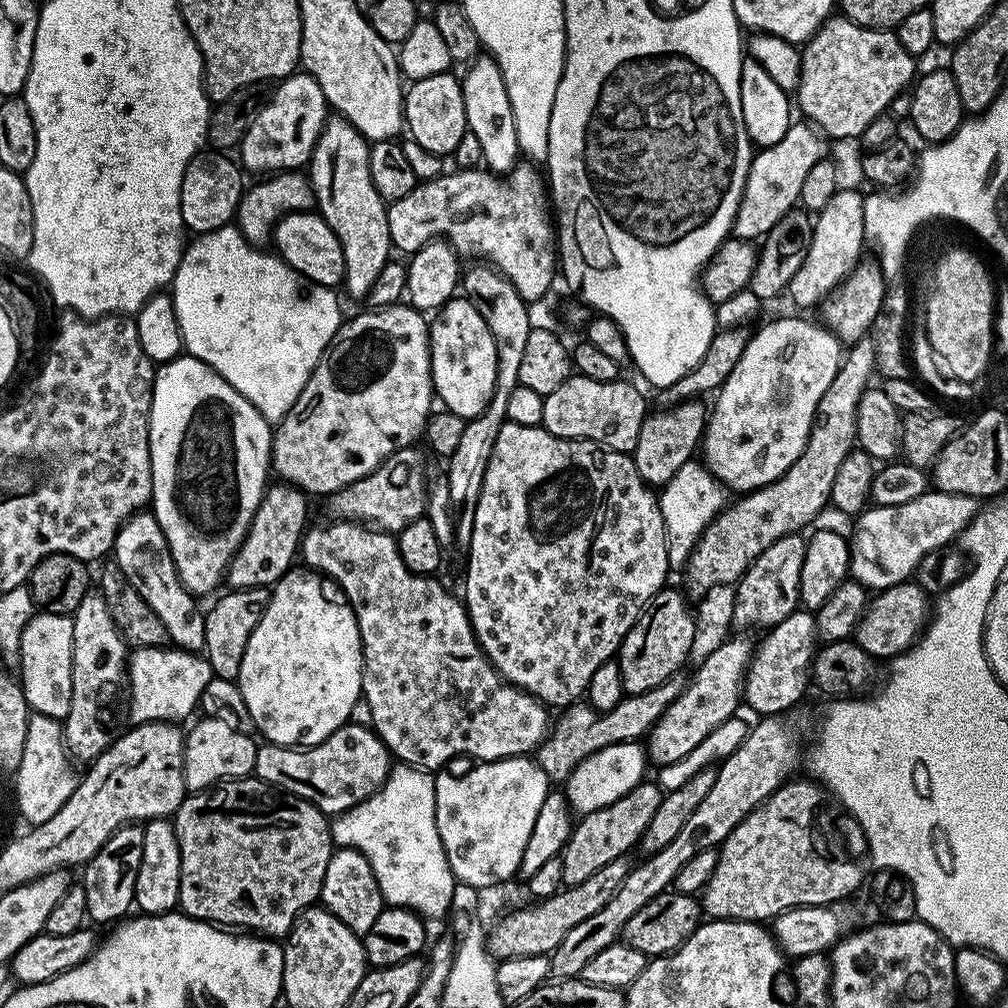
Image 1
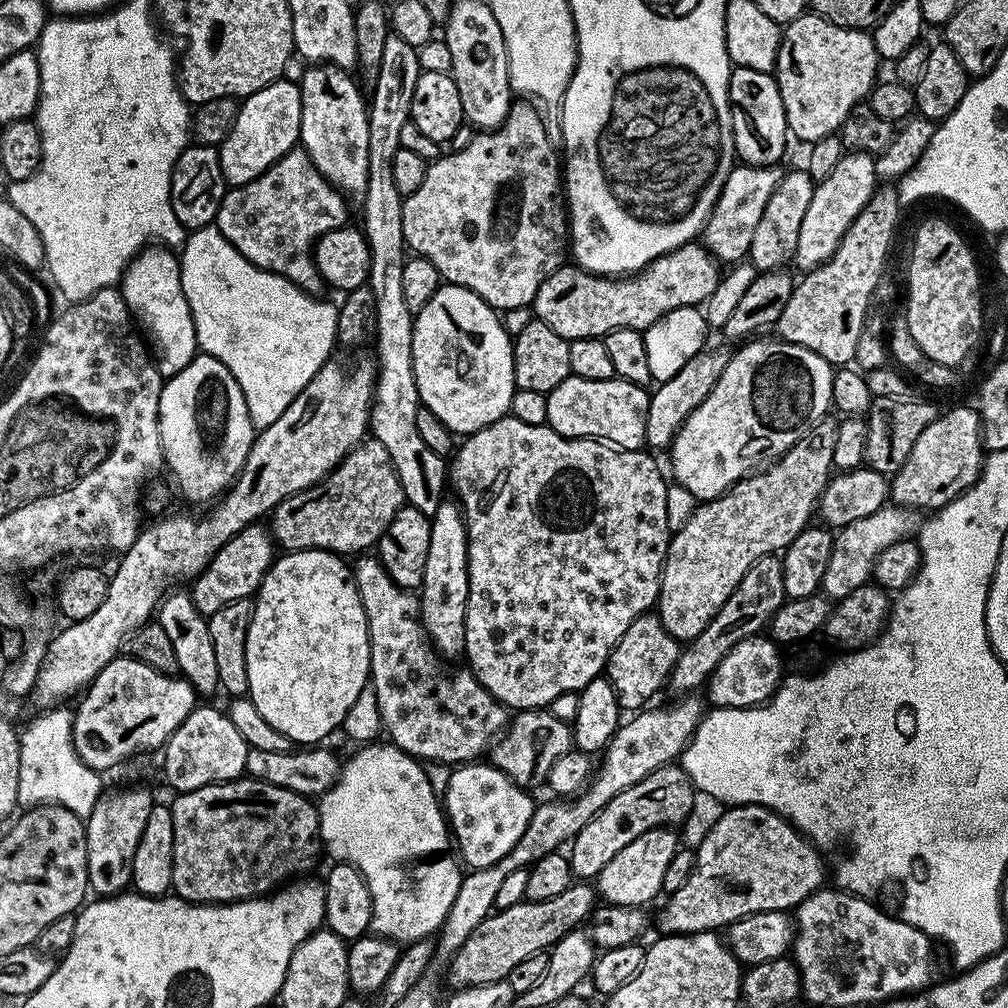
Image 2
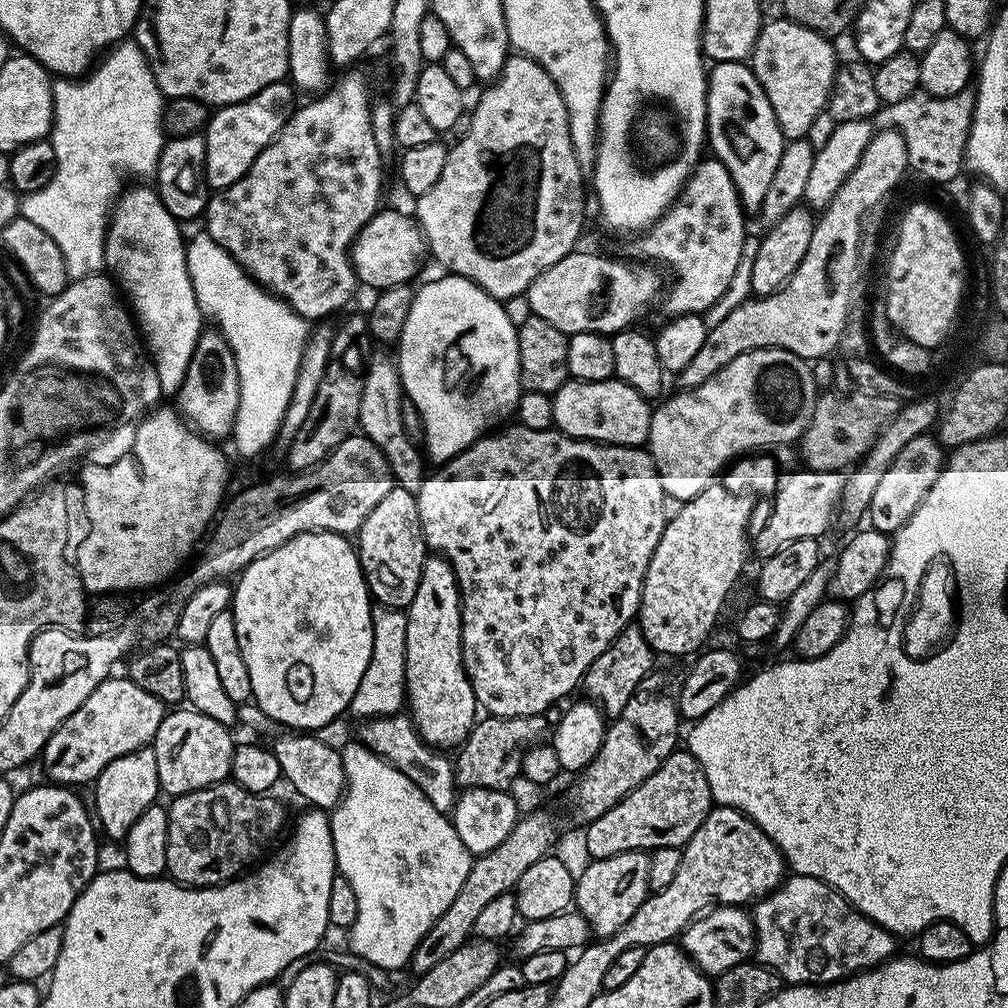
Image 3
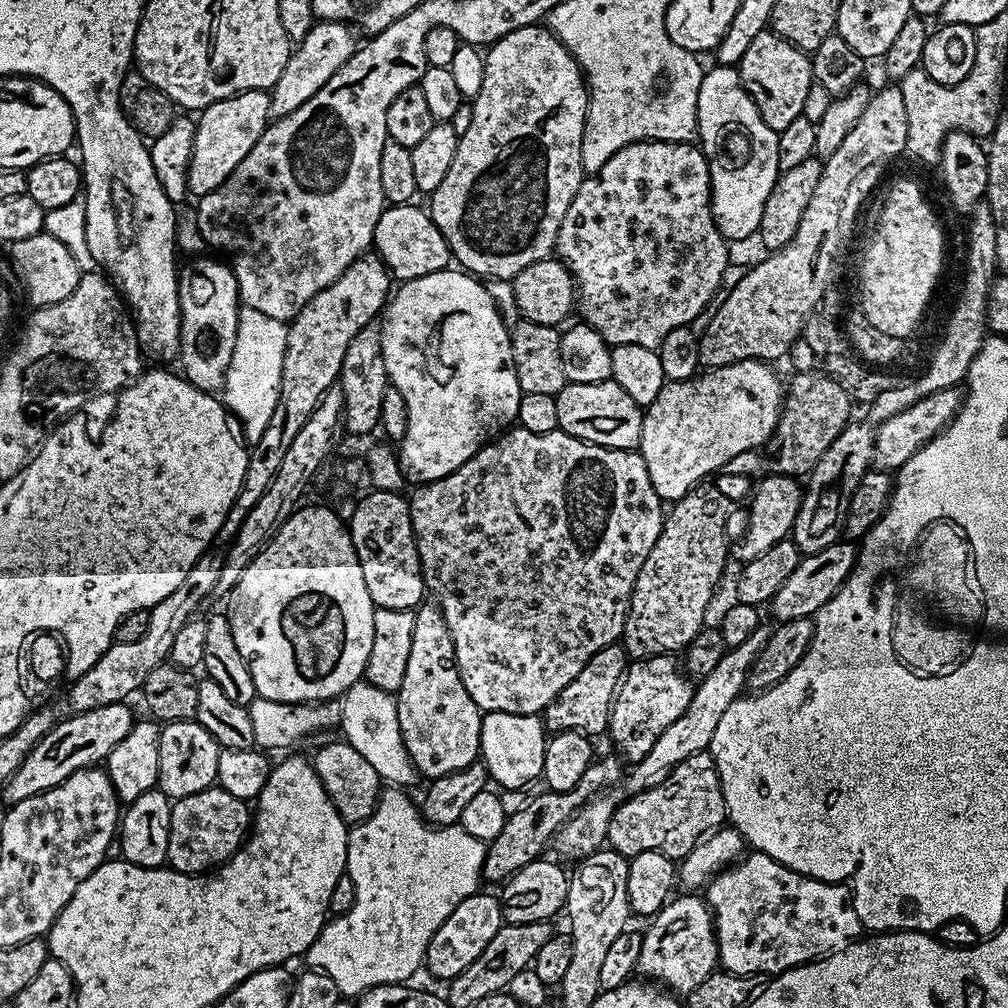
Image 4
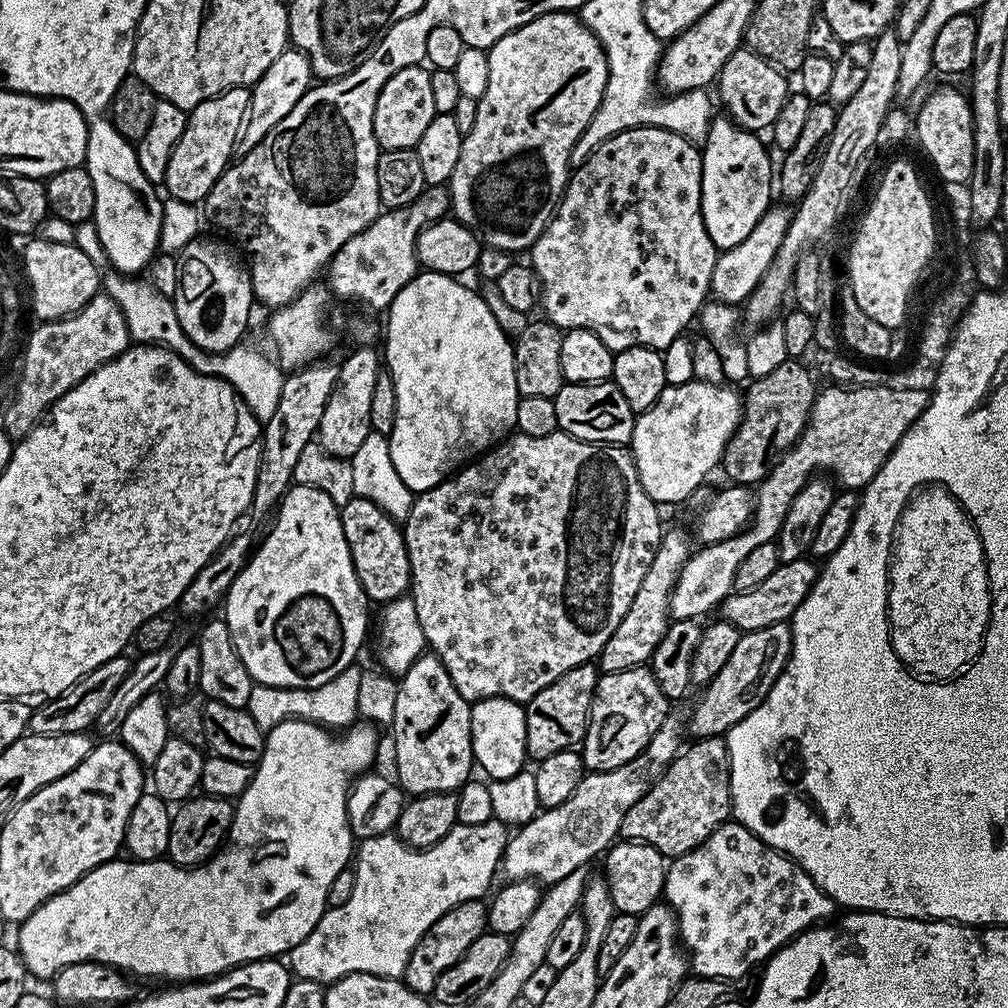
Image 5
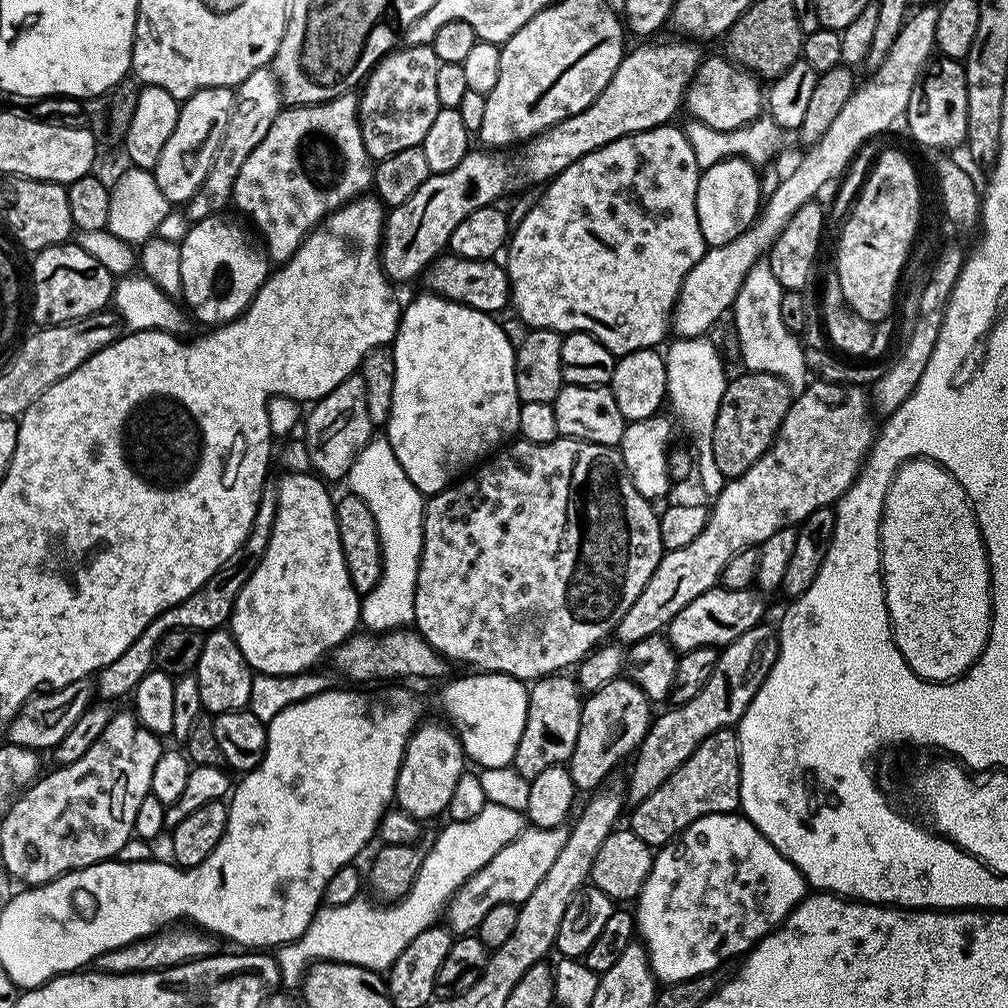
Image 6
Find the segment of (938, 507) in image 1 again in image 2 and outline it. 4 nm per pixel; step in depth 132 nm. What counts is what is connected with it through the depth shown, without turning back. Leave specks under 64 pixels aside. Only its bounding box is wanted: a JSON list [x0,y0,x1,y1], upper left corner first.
[821,504,922,601]

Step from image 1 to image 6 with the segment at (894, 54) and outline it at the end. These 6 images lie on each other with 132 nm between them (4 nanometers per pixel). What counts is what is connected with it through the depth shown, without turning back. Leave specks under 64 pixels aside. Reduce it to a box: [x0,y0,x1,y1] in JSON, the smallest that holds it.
[684,55,766,130]

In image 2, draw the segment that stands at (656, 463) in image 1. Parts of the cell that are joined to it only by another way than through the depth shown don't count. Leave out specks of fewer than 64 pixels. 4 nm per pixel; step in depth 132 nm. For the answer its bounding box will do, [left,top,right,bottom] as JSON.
[645,348,729,449]

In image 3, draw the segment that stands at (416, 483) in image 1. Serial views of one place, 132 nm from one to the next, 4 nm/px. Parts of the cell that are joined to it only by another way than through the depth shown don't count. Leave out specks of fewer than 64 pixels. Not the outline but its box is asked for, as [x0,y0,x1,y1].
[180,434,394,598]

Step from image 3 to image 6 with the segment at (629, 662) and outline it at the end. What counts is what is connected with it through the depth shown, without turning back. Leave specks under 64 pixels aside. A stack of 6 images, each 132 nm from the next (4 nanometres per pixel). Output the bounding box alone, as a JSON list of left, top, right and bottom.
[511,674,582,781]

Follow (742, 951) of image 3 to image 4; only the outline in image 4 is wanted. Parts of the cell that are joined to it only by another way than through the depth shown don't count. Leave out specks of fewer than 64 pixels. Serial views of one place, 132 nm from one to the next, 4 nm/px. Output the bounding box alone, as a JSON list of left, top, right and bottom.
[636,894,720,998]

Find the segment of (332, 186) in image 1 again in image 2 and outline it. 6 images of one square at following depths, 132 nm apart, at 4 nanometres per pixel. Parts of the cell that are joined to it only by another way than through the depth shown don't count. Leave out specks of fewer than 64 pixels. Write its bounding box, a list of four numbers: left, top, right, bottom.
[298,64,370,194]

